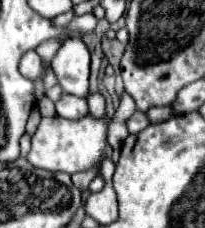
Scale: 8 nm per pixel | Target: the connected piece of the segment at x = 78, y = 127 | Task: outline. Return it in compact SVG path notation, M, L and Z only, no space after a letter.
M91 114L83 116L81 120L65 120L61 116L43 118L37 132L33 134L31 150L27 154L29 164L43 170L63 170L69 174L85 172L93 168L101 168L101 162L107 154L107 118L93 118Z

